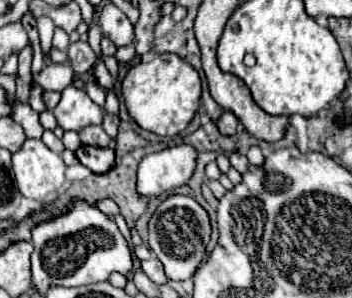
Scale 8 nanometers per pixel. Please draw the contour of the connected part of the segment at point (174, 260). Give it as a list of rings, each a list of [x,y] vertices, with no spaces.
[[[170,195],[164,199],[148,223],[148,243],[166,269],[168,279],[190,279],[196,267],[206,257],[206,245],[210,241],[210,219],[206,211],[188,195]]]

